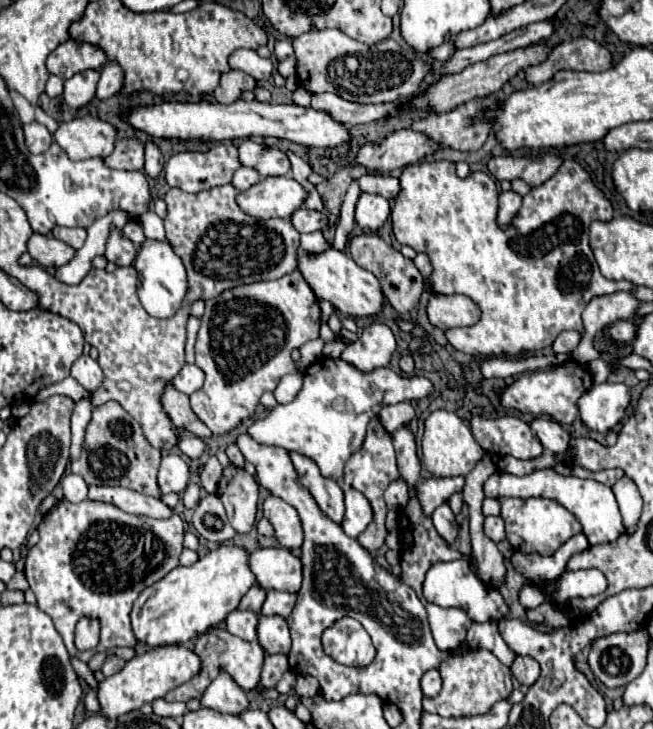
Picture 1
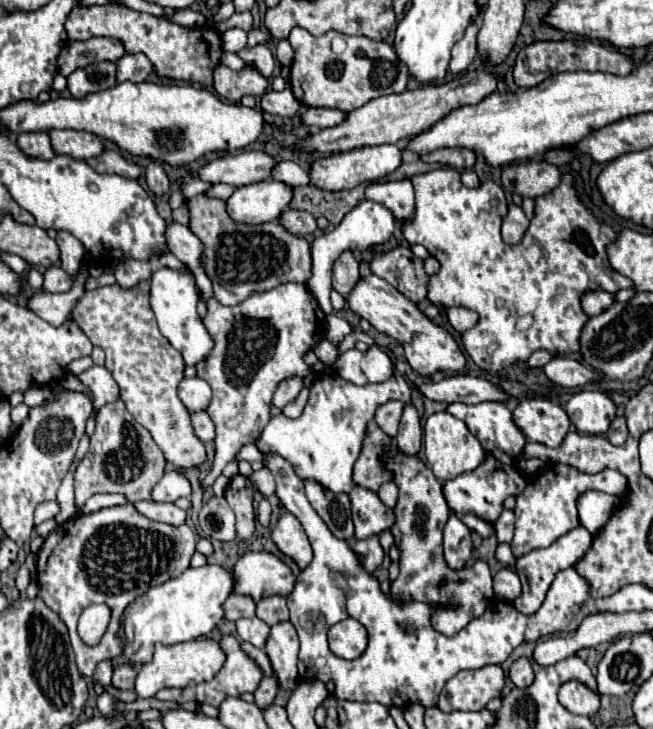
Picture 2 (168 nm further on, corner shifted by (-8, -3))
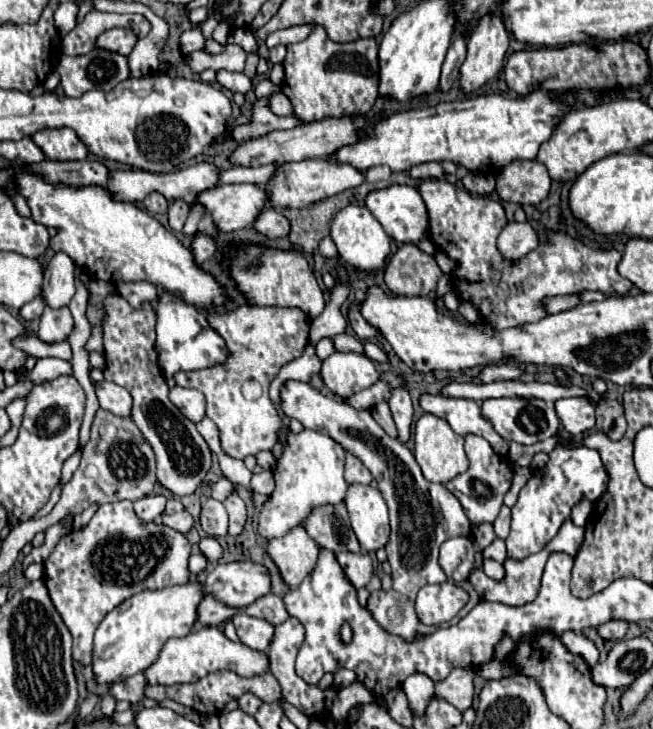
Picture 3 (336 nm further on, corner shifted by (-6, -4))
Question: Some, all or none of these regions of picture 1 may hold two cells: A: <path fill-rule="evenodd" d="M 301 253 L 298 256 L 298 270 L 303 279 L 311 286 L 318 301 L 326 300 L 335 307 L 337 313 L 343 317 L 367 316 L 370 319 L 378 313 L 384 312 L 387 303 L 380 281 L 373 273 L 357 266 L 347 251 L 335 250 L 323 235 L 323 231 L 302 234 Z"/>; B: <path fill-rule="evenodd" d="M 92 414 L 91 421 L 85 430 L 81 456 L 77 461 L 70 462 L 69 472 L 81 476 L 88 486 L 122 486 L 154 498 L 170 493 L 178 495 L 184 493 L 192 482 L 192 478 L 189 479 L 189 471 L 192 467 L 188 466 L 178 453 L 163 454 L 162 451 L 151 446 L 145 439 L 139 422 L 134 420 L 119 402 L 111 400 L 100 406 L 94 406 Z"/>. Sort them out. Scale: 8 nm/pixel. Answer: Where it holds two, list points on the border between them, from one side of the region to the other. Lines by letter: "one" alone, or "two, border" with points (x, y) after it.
A: two, border (331, 246), (319, 253), (308, 254), (301, 252)
B: two, border (163, 454), (156, 475), (156, 484), (161, 495)

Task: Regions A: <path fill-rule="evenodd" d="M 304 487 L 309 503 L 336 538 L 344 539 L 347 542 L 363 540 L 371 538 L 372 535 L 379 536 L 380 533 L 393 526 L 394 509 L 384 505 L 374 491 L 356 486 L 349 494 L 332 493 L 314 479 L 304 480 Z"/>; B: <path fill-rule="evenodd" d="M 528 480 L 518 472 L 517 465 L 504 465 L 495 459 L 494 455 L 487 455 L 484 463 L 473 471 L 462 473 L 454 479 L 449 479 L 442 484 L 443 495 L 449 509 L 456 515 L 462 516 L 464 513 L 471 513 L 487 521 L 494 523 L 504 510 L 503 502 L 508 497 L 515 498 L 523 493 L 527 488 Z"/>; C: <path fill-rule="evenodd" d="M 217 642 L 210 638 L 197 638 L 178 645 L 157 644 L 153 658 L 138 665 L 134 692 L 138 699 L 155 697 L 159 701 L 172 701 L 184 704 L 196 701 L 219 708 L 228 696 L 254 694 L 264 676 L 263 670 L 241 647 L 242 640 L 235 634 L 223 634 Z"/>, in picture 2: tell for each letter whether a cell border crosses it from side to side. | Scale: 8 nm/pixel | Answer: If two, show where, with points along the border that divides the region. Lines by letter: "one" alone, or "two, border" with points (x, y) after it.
A: two, border (348, 494), (353, 523), (353, 539)
B: one
C: two, border (218, 642), (225, 658), (213, 678), (186, 687), (162, 688), (155, 696)

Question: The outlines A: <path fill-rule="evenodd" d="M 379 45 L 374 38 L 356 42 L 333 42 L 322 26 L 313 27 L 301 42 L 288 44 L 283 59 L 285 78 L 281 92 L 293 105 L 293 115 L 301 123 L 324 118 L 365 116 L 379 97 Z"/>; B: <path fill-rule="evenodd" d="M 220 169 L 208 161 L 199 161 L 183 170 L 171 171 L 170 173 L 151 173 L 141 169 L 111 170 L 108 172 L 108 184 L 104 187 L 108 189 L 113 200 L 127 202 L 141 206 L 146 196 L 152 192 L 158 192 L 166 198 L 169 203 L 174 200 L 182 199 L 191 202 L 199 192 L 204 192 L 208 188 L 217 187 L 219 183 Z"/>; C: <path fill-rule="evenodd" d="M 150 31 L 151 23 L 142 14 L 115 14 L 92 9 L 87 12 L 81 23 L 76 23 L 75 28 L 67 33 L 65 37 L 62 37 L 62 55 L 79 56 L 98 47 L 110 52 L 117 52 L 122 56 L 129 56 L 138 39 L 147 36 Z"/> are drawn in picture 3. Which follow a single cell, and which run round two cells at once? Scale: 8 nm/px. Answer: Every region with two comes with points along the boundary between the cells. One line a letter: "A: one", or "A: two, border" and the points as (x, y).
A: one
B: one
C: two, border (138, 38), (128, 27), (113, 27), (104, 31), (95, 40), (96, 46)

